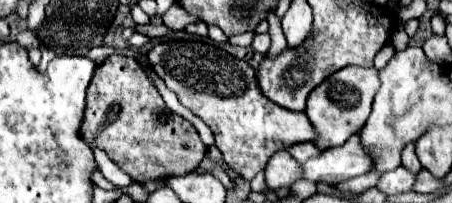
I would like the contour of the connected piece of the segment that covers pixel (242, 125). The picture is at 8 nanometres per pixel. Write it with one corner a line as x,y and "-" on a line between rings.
195,40
159,42
147,52
147,60
167,88
177,94
179,102
213,130
217,147
209,146
205,156
215,160
225,158
225,162
233,170
239,170
243,178
253,178
263,170
269,156
277,150
297,142
311,142
315,138
305,112
291,112
273,104
261,94
257,70
215,44

